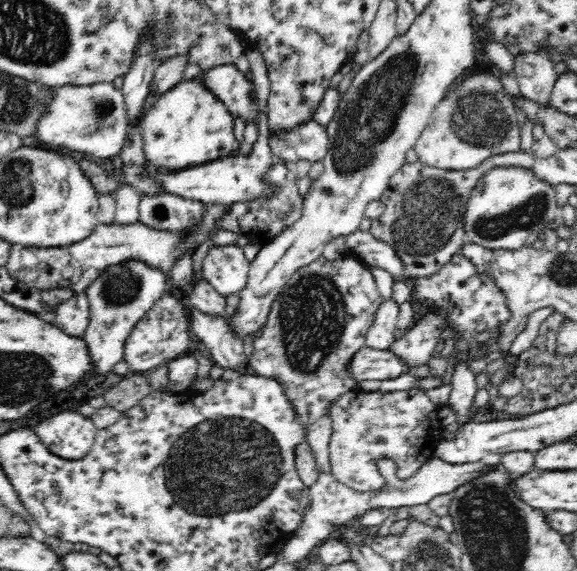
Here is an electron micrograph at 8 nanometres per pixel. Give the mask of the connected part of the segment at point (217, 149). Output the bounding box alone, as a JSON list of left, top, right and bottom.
[140,75,233,169]

